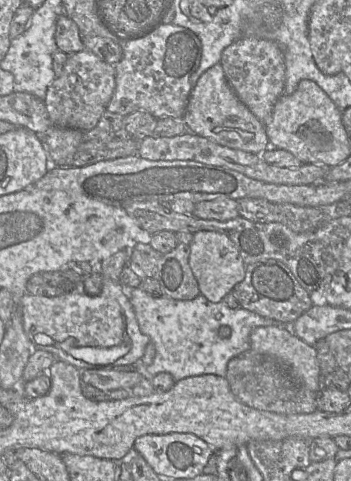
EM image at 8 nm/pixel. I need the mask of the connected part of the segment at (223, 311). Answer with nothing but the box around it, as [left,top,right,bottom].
[124,287,287,382]

